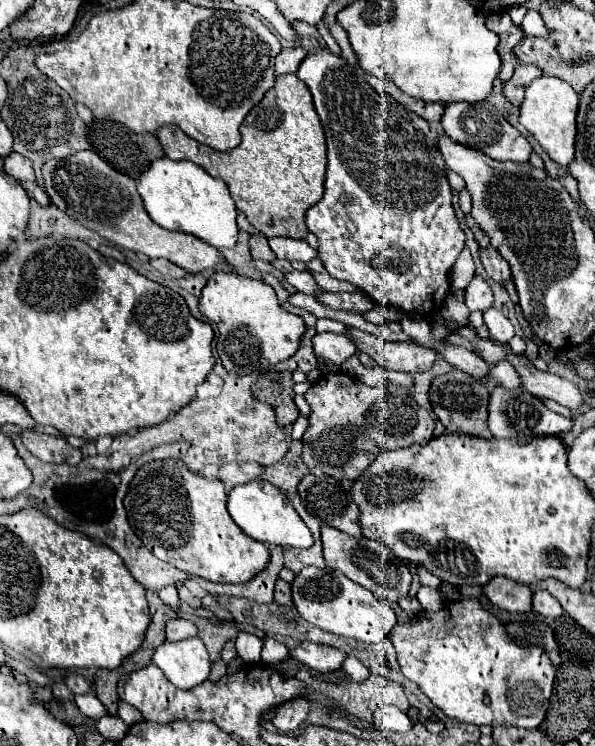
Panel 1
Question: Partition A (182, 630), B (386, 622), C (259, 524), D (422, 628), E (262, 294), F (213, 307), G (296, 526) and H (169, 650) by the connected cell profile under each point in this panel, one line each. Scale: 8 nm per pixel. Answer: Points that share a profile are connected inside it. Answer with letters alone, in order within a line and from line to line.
A
B
C G
D
E F
H

